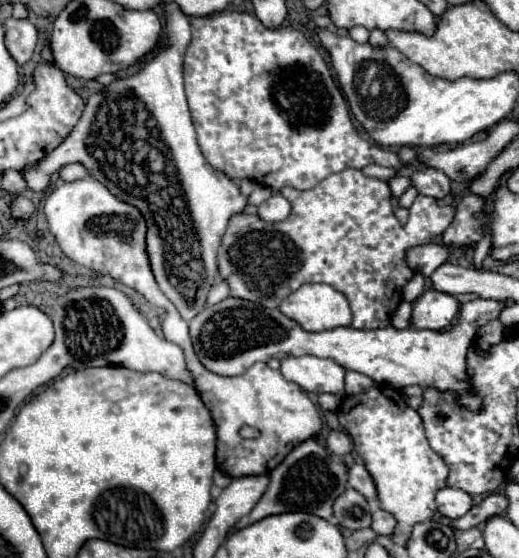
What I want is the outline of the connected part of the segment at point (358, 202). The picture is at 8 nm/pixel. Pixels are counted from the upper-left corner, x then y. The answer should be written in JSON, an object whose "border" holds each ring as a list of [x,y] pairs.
{"border":[[[346,169],[328,175],[310,191],[296,191],[296,203],[292,205],[290,215],[280,223],[266,223],[256,215],[234,215],[218,251],[218,269],[230,285],[230,295],[238,295],[240,299],[250,299],[262,307],[276,309],[278,303],[302,283],[326,283],[350,301],[354,315],[352,327],[386,327],[394,309],[402,301],[402,287],[414,275],[414,271],[410,271],[404,261],[406,249],[430,243],[454,219],[454,207],[438,205],[434,197],[418,195],[410,207],[408,221],[400,223],[392,211],[390,199],[392,191],[386,183],[362,175],[358,169]]]}

